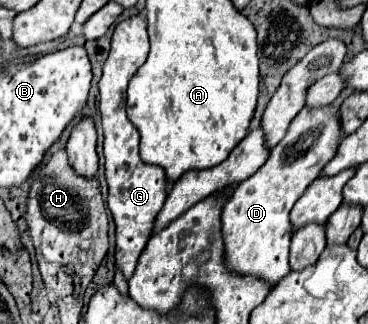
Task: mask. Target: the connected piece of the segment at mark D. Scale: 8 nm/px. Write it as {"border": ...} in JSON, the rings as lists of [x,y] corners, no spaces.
{"border":[[[328,104],[320,108],[306,106],[300,110],[300,114],[292,120],[286,136],[280,140],[280,144],[276,144],[270,150],[266,164],[254,176],[240,182],[222,208],[222,234],[226,244],[228,268],[232,268],[238,274],[252,274],[270,280],[272,286],[278,284],[290,272],[290,264],[288,264],[290,238],[292,238],[290,210],[296,204],[296,200],[304,194],[304,190],[322,174],[322,168],[328,164],[328,160],[332,160],[332,154],[336,154],[340,140],[342,140],[342,128],[340,128],[338,108]]]}

